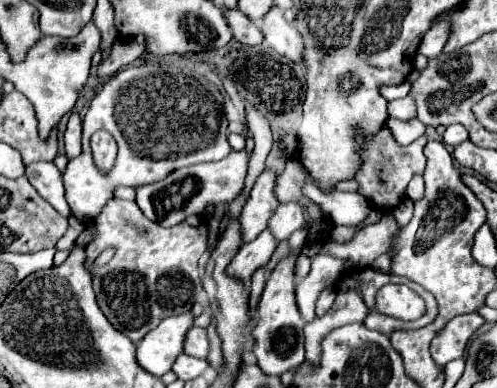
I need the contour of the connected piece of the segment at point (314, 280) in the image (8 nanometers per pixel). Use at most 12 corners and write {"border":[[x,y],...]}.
{"border":[[325,253],[311,259],[311,273],[297,283],[297,305],[307,323],[315,301],[341,277],[345,261]]}

